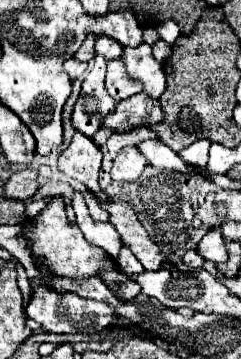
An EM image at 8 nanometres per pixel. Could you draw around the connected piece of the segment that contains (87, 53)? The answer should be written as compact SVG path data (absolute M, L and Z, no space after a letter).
M89 34L89 36L83 40L81 48L77 50L75 58L77 58L77 60L81 60L81 62L89 62L89 60L95 56L95 50L93 50L95 40L97 40L97 36L95 36L95 34Z

